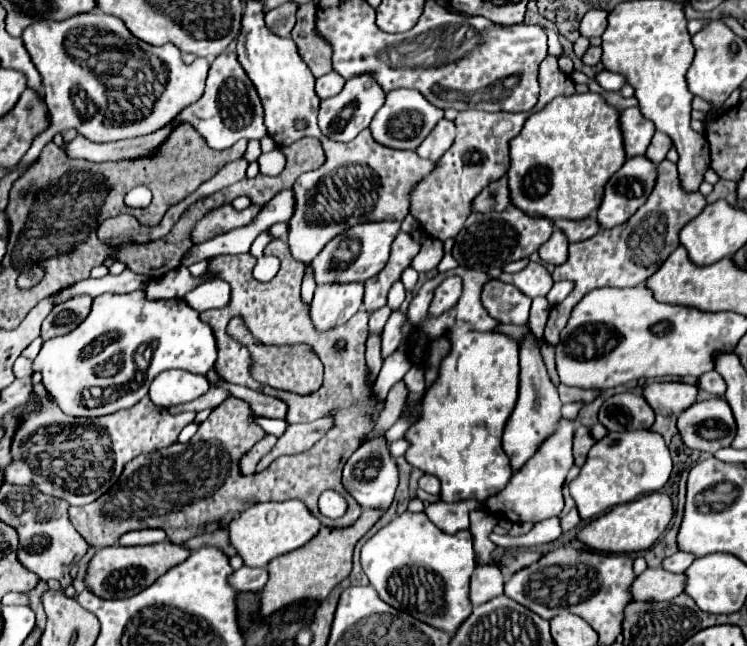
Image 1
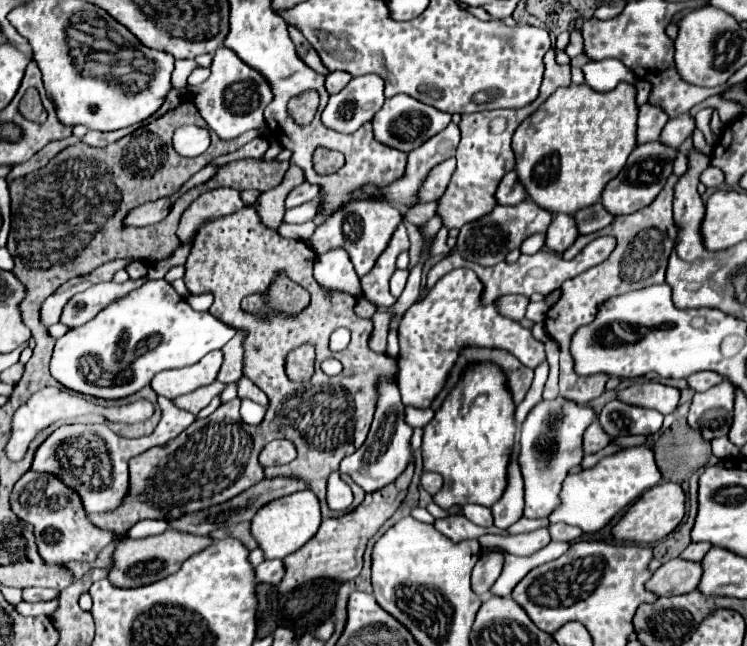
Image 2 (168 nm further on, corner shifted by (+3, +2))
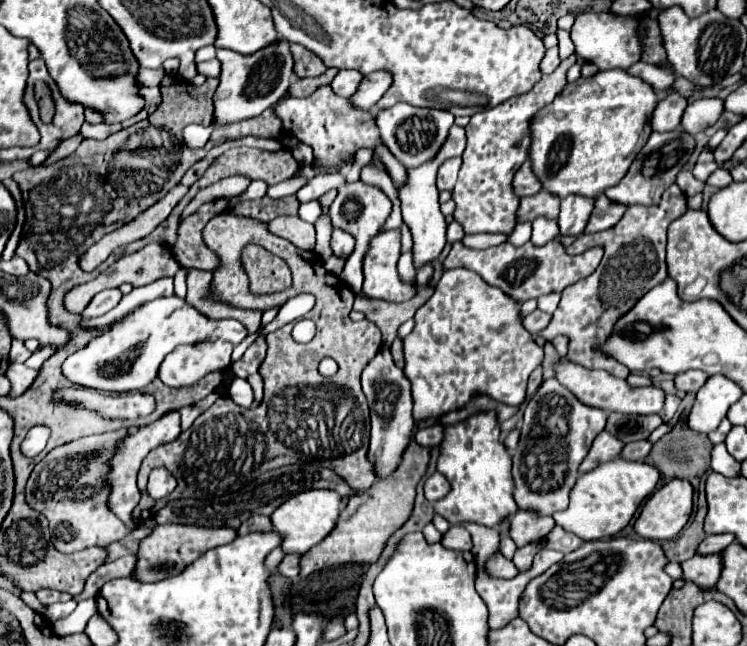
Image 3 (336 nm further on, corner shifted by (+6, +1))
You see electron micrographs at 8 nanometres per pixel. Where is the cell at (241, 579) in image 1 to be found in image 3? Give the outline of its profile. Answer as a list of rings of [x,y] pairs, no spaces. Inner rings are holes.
[[[285,555],[283,561],[277,565],[277,571],[287,579],[295,579],[299,575],[299,557],[301,555]]]

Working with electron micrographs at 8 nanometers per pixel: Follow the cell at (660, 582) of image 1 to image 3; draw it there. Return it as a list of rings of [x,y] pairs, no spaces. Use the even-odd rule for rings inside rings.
[[[695,555],[681,563],[683,581],[695,583],[699,587],[713,587],[721,573],[719,555]]]

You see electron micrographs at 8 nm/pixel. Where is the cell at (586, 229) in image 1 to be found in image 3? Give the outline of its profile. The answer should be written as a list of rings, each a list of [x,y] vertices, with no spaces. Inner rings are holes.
[[[599,195],[595,199],[595,207],[591,211],[591,217],[589,217],[589,223],[587,223],[585,231],[587,233],[597,233],[597,231],[603,231],[603,229],[613,227],[623,217],[625,209],[627,209],[625,205],[613,203],[605,195]]]

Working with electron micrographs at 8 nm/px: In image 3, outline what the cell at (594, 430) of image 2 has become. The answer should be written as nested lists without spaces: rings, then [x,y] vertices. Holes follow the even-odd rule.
[[[601,431],[601,433],[595,437],[595,443],[591,445],[591,451],[587,453],[587,457],[583,459],[583,463],[579,465],[579,473],[587,473],[587,471],[591,471],[593,467],[597,467],[599,463],[617,459],[621,447],[623,447],[623,443],[621,443],[619,439],[615,439],[615,437],[613,437],[611,433],[607,433],[607,431]]]

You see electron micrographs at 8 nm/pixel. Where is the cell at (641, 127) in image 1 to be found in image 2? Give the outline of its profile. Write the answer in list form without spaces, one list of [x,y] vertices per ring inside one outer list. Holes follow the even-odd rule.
[[[652,104],[640,106],[640,114],[638,114],[638,144],[658,140],[660,132],[666,126],[668,120],[670,120],[668,114],[660,106],[652,106]]]

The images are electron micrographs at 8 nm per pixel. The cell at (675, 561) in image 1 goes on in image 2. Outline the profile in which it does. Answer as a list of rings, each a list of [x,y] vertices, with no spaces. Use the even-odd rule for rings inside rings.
[[[692,542],[692,544],[682,552],[682,556],[680,556],[680,558],[700,562],[700,560],[706,556],[706,552],[708,552],[710,548],[712,548],[712,544],[710,544],[710,542]]]

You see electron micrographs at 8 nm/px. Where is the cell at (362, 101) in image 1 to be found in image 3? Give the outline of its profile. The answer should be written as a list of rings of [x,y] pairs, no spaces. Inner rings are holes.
[[[375,71],[363,77],[363,83],[359,83],[359,91],[355,91],[355,95],[349,97],[351,107],[361,111],[373,109],[377,101],[383,97],[383,93],[389,89],[389,85],[391,85],[391,73],[387,71]]]

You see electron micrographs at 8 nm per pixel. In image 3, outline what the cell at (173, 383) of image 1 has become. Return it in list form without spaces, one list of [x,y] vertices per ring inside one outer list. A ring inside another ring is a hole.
[[[227,341],[177,347],[161,363],[159,379],[167,387],[193,385],[211,371],[227,369],[227,365],[231,361],[231,351],[233,351],[233,345]]]

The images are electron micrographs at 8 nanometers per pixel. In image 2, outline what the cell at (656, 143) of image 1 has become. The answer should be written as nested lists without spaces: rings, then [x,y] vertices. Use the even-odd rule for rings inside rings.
[[[690,112],[680,114],[676,118],[670,118],[670,122],[662,130],[660,142],[666,142],[668,146],[680,146],[686,138],[692,136],[694,128],[696,128],[696,120]]]

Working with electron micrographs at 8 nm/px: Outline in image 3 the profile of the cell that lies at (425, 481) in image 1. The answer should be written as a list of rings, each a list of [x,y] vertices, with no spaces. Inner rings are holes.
[[[433,473],[433,475],[425,481],[423,489],[425,489],[425,497],[427,497],[429,501],[437,501],[437,499],[441,499],[443,495],[447,495],[451,487],[449,487],[447,479],[445,479],[441,473]]]

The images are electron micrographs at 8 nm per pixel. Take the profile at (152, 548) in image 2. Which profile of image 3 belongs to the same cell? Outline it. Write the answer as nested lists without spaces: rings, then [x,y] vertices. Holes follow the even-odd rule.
[[[157,525],[151,535],[139,543],[135,561],[137,581],[161,581],[171,575],[179,575],[189,563],[193,563],[207,549],[231,543],[235,539],[235,529],[227,527],[189,527],[189,525]]]

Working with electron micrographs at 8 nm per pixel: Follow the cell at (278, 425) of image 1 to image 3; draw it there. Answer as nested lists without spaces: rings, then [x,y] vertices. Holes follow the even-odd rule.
[[[235,379],[231,383],[231,389],[229,389],[229,397],[243,409],[249,409],[251,403],[253,403],[253,391],[251,391],[251,385],[245,381],[245,379]]]

